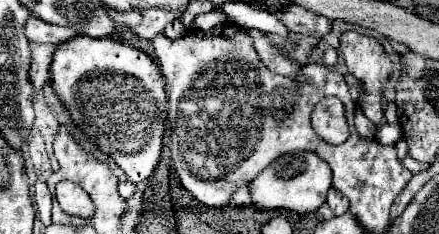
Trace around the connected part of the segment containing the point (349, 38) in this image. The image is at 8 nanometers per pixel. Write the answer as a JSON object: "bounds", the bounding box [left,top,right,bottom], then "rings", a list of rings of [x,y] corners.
{"bounds":[340,31,392,97],"rings":[[[346,31],[340,37],[340,53],[348,71],[366,85],[366,93],[380,97],[382,87],[390,81],[392,61],[378,39]]]}

